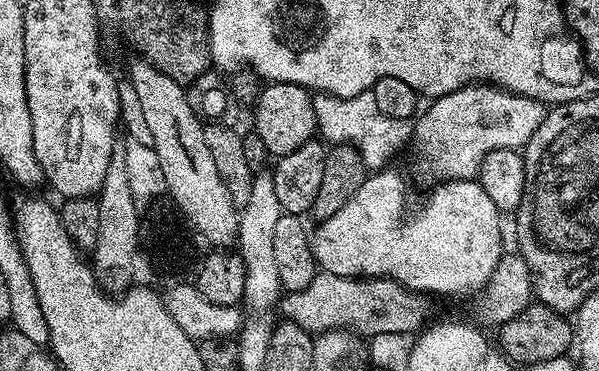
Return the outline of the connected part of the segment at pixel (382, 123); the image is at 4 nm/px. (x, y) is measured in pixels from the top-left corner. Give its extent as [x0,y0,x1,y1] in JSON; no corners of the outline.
[313,91,412,170]

